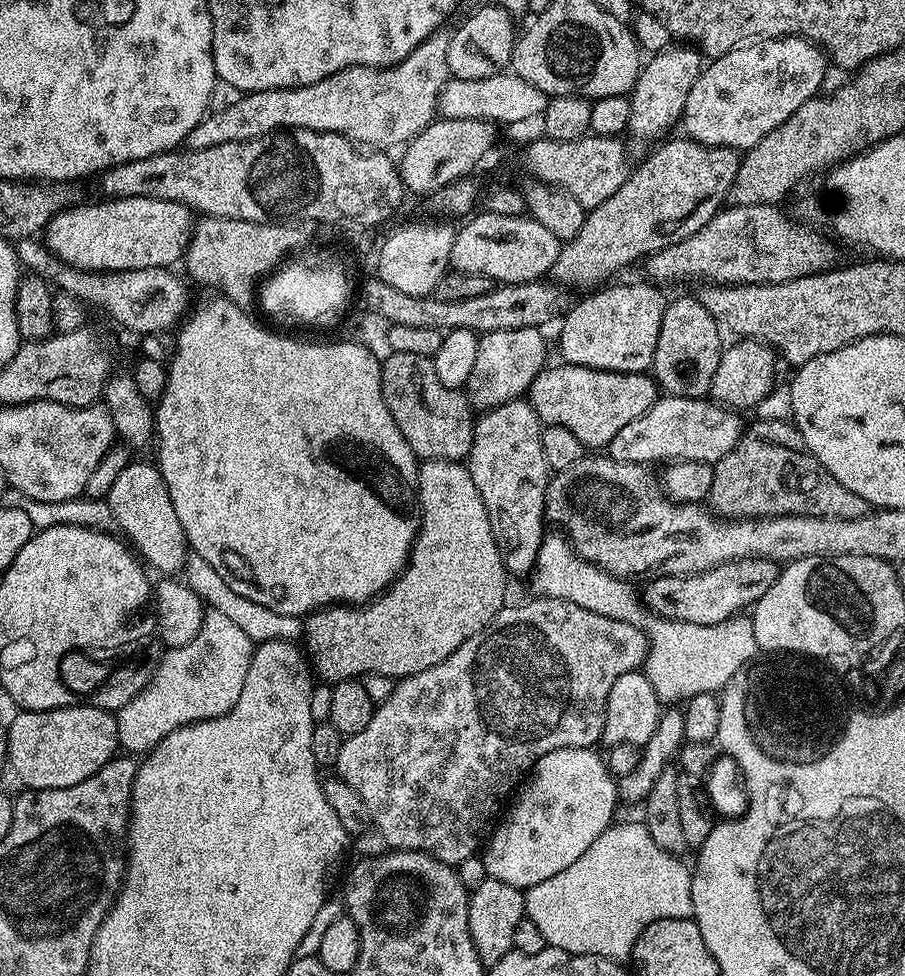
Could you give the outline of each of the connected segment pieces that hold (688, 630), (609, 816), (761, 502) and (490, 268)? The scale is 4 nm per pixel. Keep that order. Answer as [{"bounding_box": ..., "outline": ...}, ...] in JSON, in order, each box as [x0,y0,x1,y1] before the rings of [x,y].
[{"bounding_box":[530,535,757,702],"outline":[[[545,535],[538,552],[536,566],[530,573],[532,588],[536,591],[533,593],[537,597],[549,596],[566,602],[574,602],[574,606],[594,610],[594,614],[602,614],[606,618],[614,618],[618,622],[630,622],[630,626],[642,629],[648,639],[648,656],[643,662],[642,671],[646,678],[650,678],[650,686],[654,686],[654,694],[661,702],[686,702],[691,696],[698,694],[719,693],[720,689],[726,686],[726,682],[730,682],[730,678],[741,675],[740,667],[744,663],[747,665],[753,659],[752,655],[757,655],[754,626],[747,615],[737,614],[726,622],[714,626],[698,626],[694,622],[678,622],[670,618],[655,616],[645,608],[641,593],[637,589],[635,592],[629,581],[611,576],[609,572],[602,570],[589,560],[583,560],[576,553],[576,549],[573,548],[572,542],[567,536],[556,535]]]},{"bounding_box":[482,747,618,890],"outline":[[[595,747],[563,748],[550,750],[550,754],[542,754],[542,758],[538,758],[530,778],[525,779],[515,793],[511,801],[512,809],[510,804],[508,817],[507,812],[503,817],[504,824],[503,820],[497,823],[486,841],[482,855],[488,879],[506,882],[521,890],[538,886],[538,882],[546,882],[546,878],[554,878],[554,874],[566,870],[566,866],[573,862],[578,862],[578,858],[582,858],[582,854],[586,854],[586,850],[594,846],[598,834],[602,834],[617,819],[618,780],[609,772],[601,753],[599,756],[596,751]]]},{"bounding_box":[707,420,870,520],"outline":[[[756,420],[745,427],[738,446],[712,469],[714,482],[707,503],[726,520],[767,520],[769,516],[862,518],[870,505],[846,490],[814,454],[802,446],[800,431],[786,420]]]},{"bounding_box":[450,210,562,284],"outline":[[[487,210],[481,213],[481,216],[473,215],[467,221],[469,224],[457,231],[450,261],[455,271],[486,274],[493,282],[500,284],[525,284],[551,273],[562,241],[554,238],[554,234],[546,230],[546,226],[527,215],[507,217],[506,214]]]}]

